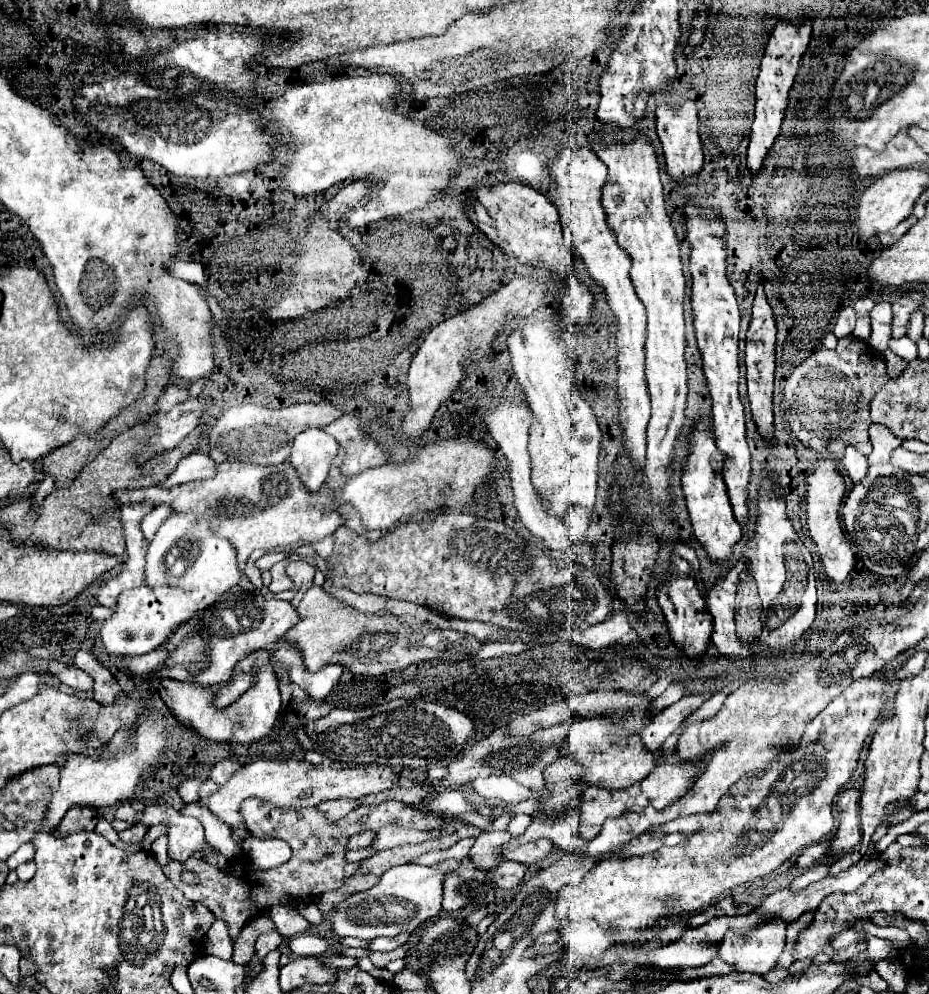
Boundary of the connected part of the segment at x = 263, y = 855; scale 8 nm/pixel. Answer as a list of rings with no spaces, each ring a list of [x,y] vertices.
[[[247,837],[243,841],[243,851],[259,869],[283,865],[291,857],[291,849],[285,841],[259,841],[255,837]]]

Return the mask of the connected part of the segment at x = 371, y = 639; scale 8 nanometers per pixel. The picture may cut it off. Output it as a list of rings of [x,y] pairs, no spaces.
[[[317,585],[307,589],[303,601],[297,605],[297,611],[301,615],[301,621],[289,633],[285,633],[283,639],[299,645],[307,669],[311,669],[313,673],[327,663],[339,663],[351,669],[355,675],[383,675],[389,671],[401,671],[415,661],[459,661],[459,657],[447,657],[447,653],[435,653],[435,649],[411,647],[411,643],[419,641],[419,637],[425,637],[433,631],[429,623],[415,631],[397,615],[361,613]]]

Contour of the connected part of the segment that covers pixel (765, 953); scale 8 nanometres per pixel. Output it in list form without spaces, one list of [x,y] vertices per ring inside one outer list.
[[[767,921],[761,927],[757,927],[753,933],[749,933],[747,937],[739,937],[735,933],[727,933],[725,941],[719,947],[719,957],[733,967],[735,973],[769,973],[775,965],[777,959],[785,947],[785,931],[787,925],[783,921]]]

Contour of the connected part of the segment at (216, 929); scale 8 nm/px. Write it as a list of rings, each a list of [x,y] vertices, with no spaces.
[[[215,921],[205,937],[205,953],[219,957],[219,959],[231,959],[233,941],[227,935],[227,927],[223,921]]]

